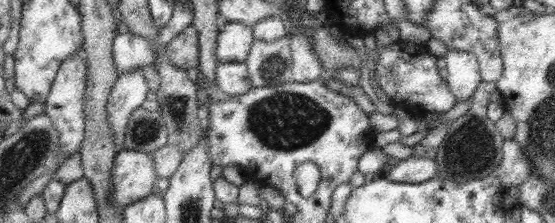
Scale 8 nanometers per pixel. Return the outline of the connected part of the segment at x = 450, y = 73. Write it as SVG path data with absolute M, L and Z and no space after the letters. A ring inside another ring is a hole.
M458 49L447 50L444 58L446 66L442 72L449 91L457 102L466 100L480 82L477 58L468 51Z

